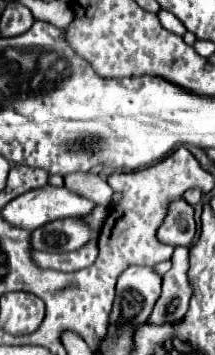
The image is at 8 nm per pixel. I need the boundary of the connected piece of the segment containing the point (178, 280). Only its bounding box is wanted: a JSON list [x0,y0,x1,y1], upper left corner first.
[149,246,191,324]

